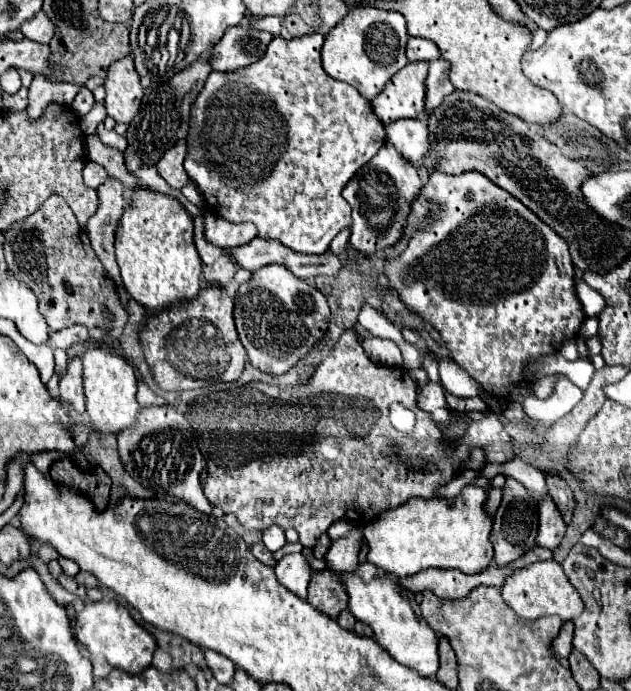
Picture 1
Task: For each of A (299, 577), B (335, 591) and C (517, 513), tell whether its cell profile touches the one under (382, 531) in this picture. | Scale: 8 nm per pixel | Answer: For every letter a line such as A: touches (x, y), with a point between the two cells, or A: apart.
A: apart
B: apart
C: touches (492, 541)

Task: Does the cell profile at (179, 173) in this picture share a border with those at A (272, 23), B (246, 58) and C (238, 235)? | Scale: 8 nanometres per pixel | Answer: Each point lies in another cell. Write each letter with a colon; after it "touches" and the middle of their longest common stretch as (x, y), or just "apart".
A: apart
B: apart
C: apart

